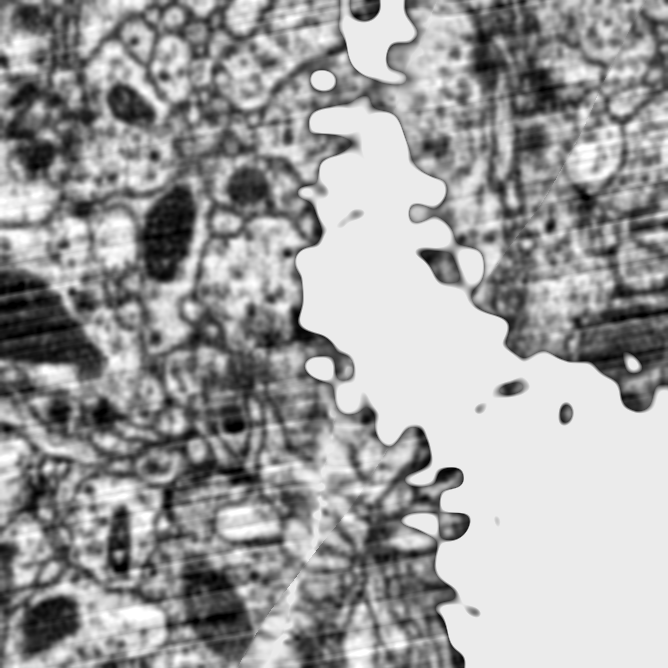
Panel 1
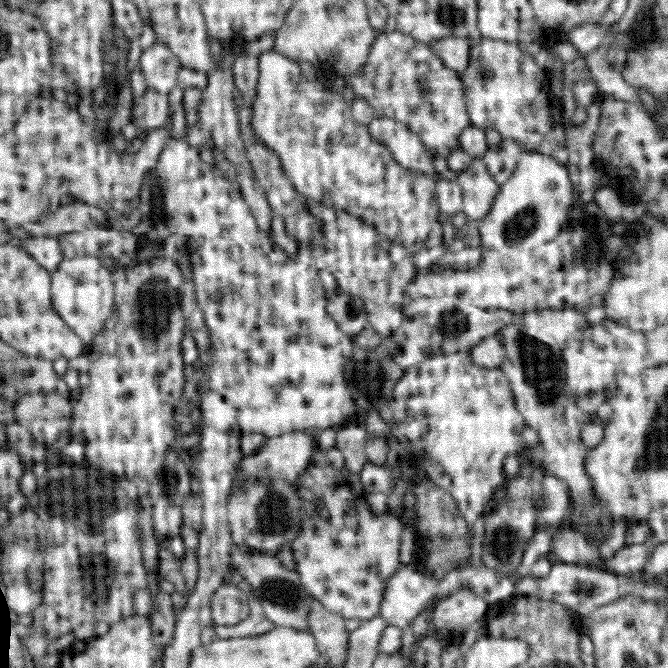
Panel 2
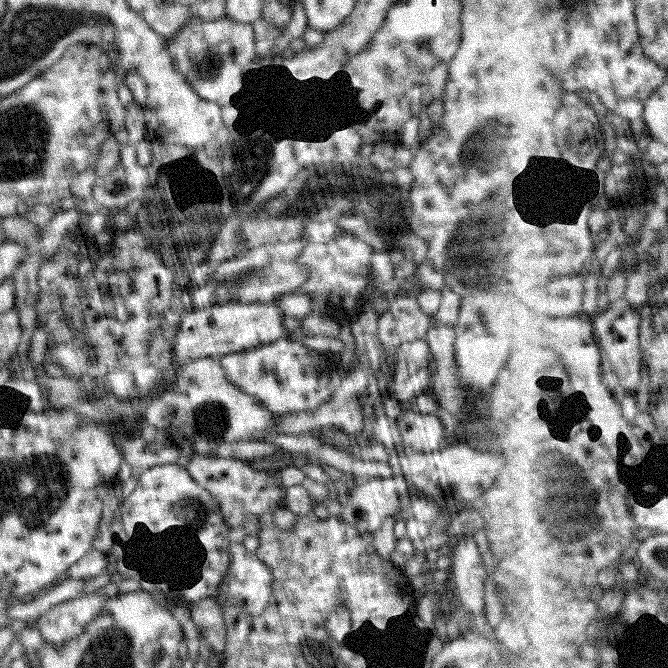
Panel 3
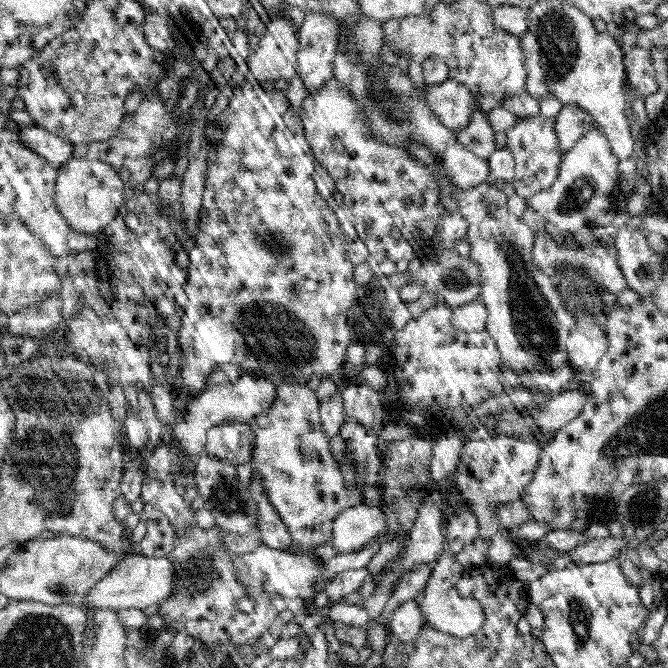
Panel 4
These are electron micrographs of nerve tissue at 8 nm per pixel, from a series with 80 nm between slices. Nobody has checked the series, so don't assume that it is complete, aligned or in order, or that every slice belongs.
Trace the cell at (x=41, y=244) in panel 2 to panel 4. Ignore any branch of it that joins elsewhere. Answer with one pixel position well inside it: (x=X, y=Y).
(x=55, y=150)

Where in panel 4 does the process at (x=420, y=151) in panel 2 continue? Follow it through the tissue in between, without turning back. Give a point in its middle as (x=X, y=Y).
(x=452, y=101)

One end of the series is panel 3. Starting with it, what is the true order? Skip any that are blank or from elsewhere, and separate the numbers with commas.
3, 4, 1, 2

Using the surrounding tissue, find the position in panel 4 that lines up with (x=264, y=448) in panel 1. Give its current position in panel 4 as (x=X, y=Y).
(x=437, y=538)

